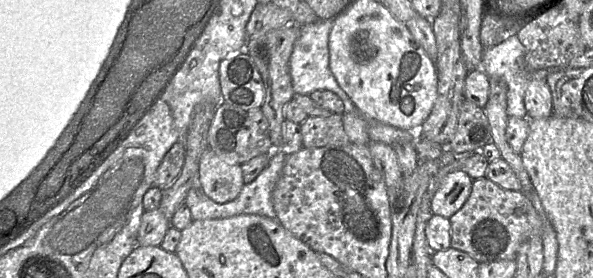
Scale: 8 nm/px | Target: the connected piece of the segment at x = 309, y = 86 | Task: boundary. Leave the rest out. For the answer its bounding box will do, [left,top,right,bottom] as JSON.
[289,19,356,113]

